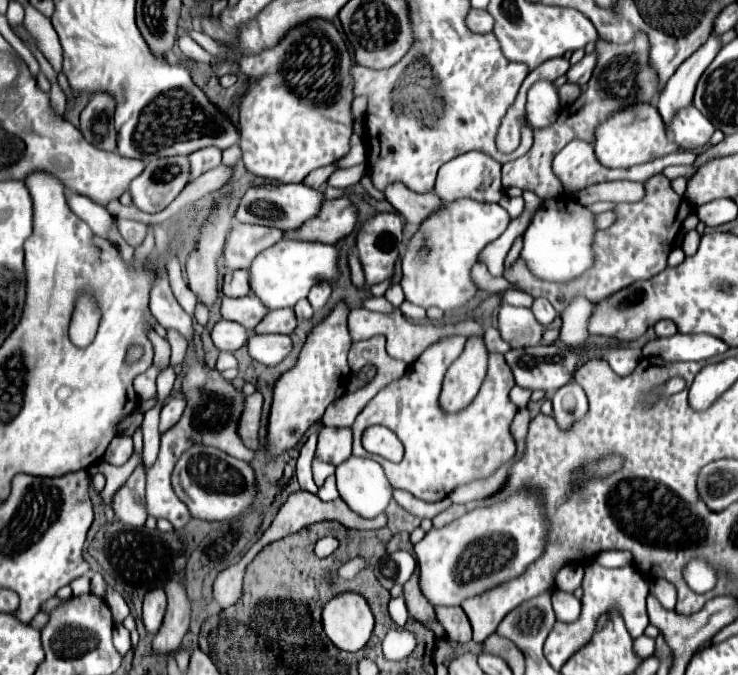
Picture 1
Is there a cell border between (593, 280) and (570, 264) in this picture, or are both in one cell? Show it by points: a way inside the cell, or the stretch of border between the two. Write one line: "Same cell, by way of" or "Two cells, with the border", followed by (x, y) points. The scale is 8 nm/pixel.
Two cells, with the border (519, 258), (524, 260), (530, 273), (542, 281), (560, 285), (571, 283), (594, 266), (596, 252), (593, 248), (593, 242), (599, 230)

